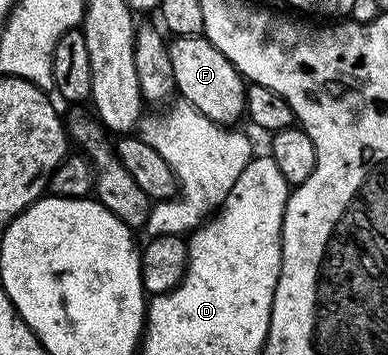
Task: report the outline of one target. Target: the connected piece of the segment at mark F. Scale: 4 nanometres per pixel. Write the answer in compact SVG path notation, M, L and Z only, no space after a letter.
M204 35L196 37L174 37L169 42L170 58L172 59L172 75L177 92L182 93L181 100L185 104L196 107L210 121L216 122L223 127L233 126L234 121L243 120L246 112L246 86L242 74L236 71L234 66L222 52Z

